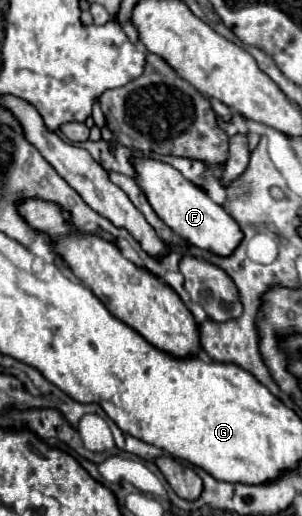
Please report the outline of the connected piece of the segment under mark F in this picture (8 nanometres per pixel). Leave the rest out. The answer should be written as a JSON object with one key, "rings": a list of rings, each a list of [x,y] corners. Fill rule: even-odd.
{"rings":[[[143,156],[133,160],[133,168],[137,174],[135,180],[147,196],[151,208],[179,238],[219,256],[229,256],[239,246],[243,238],[239,224],[219,204],[215,204],[199,186],[183,178],[183,174],[175,170],[171,164]]]}

